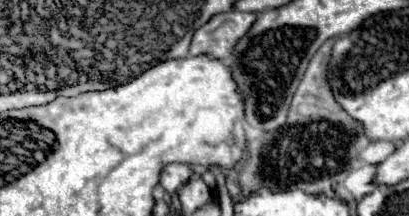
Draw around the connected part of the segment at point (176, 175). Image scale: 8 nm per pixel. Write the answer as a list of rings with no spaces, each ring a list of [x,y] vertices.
[[[169,163],[163,167],[161,171],[161,187],[165,187],[169,193],[177,193],[179,187],[193,175],[193,171],[189,169],[189,165],[183,163]]]

